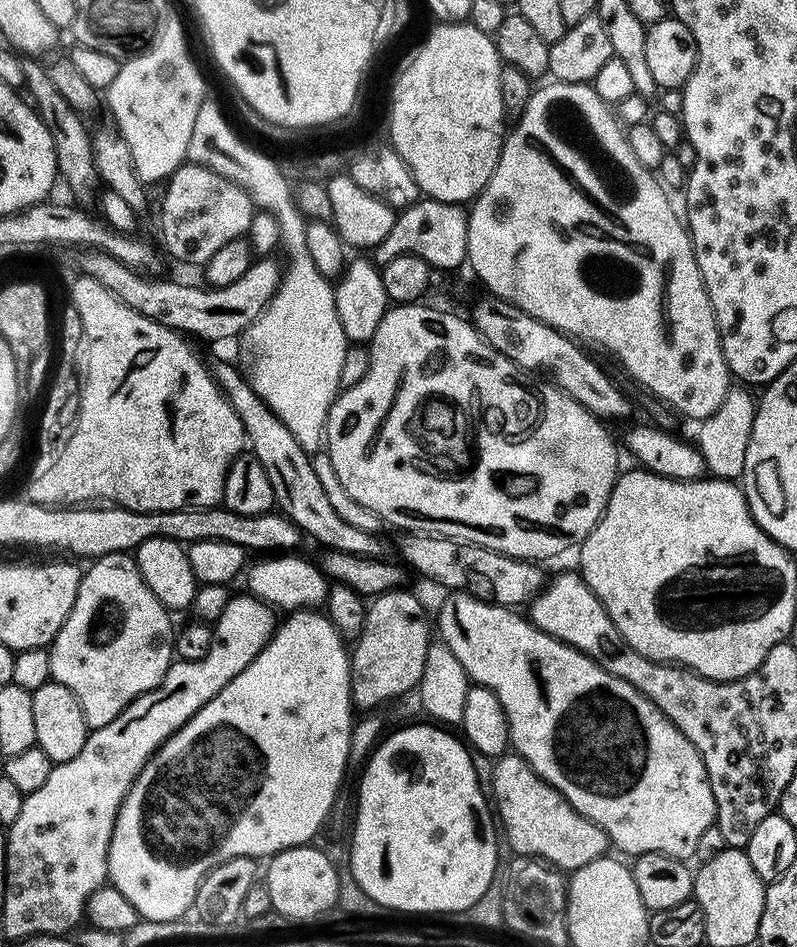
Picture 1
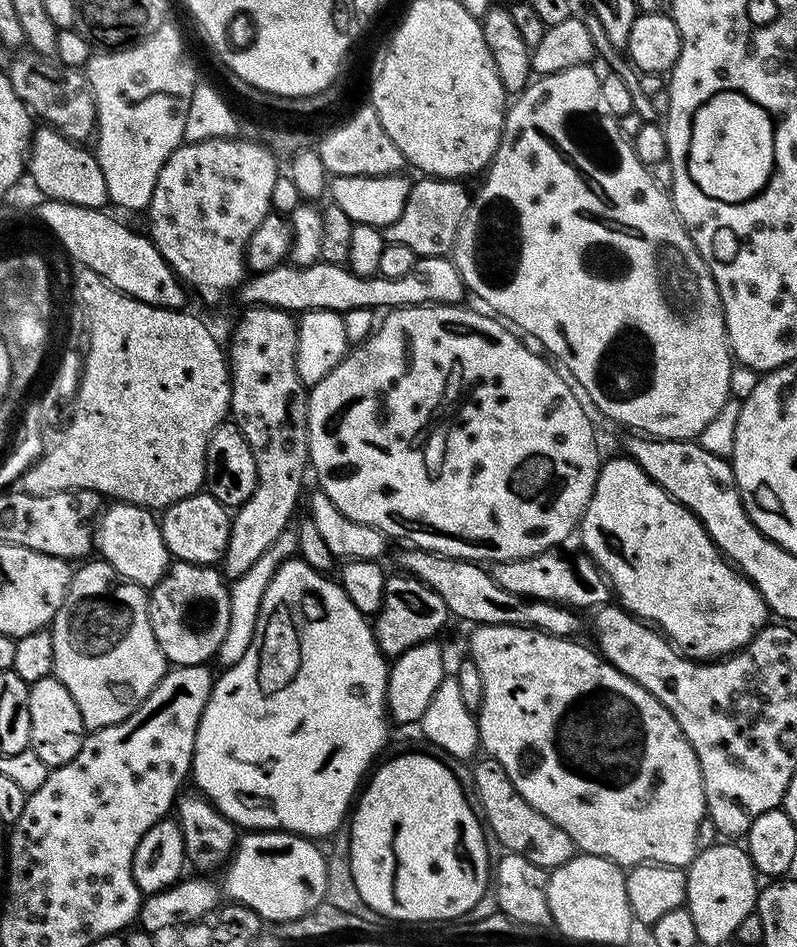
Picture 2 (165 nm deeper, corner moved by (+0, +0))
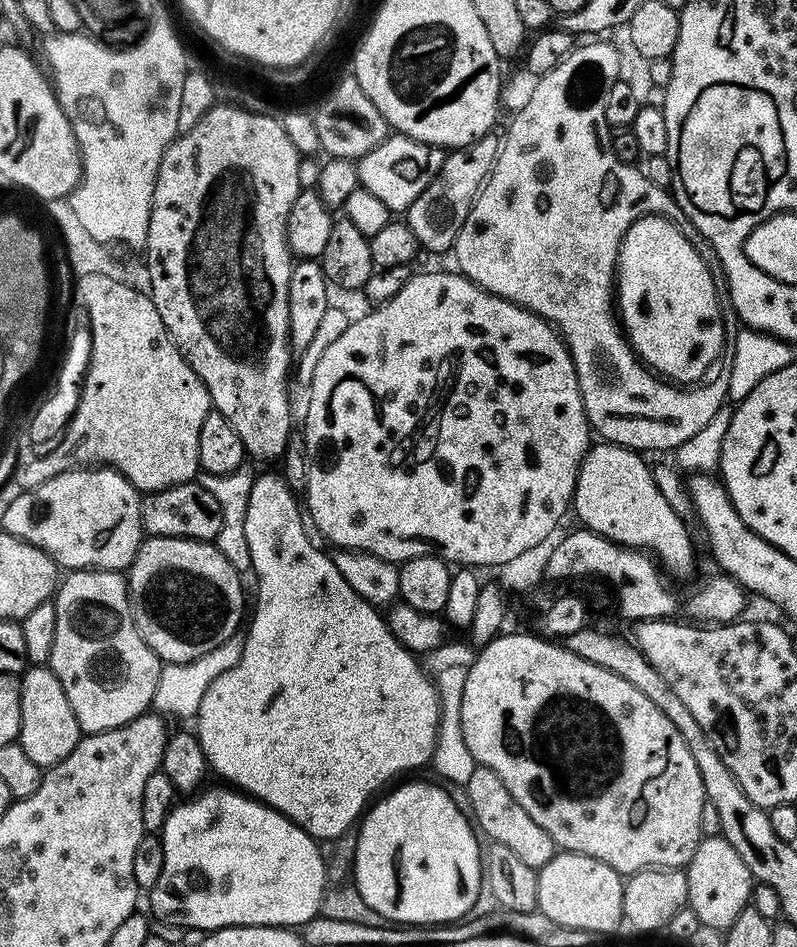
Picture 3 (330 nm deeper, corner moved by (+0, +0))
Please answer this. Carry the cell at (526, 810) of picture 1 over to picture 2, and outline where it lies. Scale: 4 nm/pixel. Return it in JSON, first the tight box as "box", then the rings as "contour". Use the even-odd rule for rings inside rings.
{"box":[474,759,574,870],"contour":[[[477,759],[474,764],[475,785],[478,788],[479,797],[482,798],[483,807],[486,809],[486,818],[491,828],[498,834],[499,847],[518,854],[545,870],[560,868],[567,860],[572,859],[574,845],[570,834],[554,826],[550,818],[538,814],[538,810],[534,810],[534,806],[530,806],[530,802],[526,802],[526,798],[518,794],[506,770],[502,770],[497,760],[483,759]]]}

